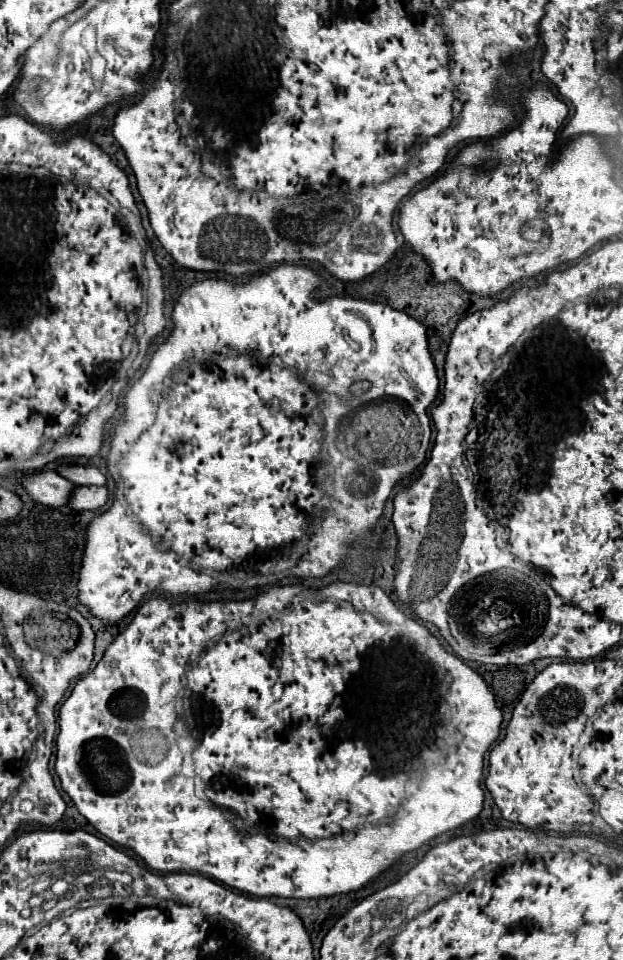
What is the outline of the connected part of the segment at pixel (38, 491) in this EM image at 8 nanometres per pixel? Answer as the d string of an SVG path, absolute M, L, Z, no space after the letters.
M42 470L34 474L24 474L22 476L24 490L32 500L38 504L50 506L50 508L60 508L70 502L70 496L76 488L74 482L66 480L60 476L56 470Z

